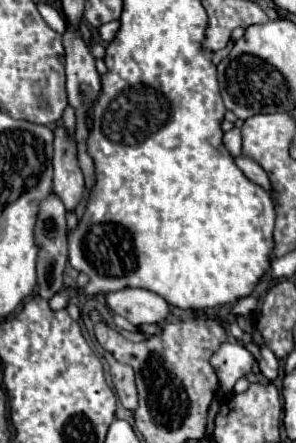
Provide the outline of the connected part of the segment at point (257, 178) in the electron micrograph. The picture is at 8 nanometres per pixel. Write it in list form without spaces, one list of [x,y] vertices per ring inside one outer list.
[[[237,156],[237,158],[235,158],[235,164],[241,168],[241,172],[243,172],[251,182],[255,182],[255,184],[259,184],[259,186],[263,186],[265,190],[271,192],[269,178],[267,178],[265,170],[263,170],[255,160],[251,160],[251,158],[247,158],[247,156]]]

